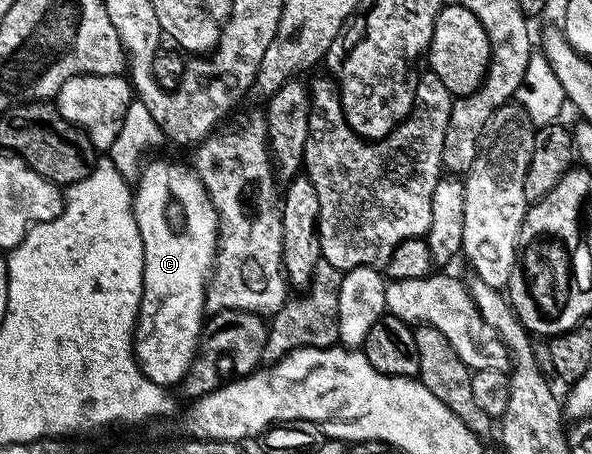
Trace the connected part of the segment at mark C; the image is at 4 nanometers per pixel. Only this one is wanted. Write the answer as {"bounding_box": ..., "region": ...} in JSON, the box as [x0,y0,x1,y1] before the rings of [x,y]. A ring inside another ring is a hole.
{"bounding_box":[132,158,220,388],"region":[[[155,158],[147,163],[140,181],[135,183],[132,196],[132,211],[138,224],[138,232],[142,236],[144,253],[144,291],[140,301],[140,315],[136,321],[134,349],[136,362],[150,381],[165,388],[176,388],[186,376],[190,364],[196,358],[196,349],[200,346],[200,335],[206,321],[204,301],[208,279],[212,276],[212,267],[216,260],[220,221],[212,197],[206,192],[202,180],[191,165],[184,163],[183,166],[182,163],[171,162],[168,158]],[[172,198],[180,205],[180,214],[184,217],[180,230],[176,230],[175,224],[168,219],[168,205]]]}

